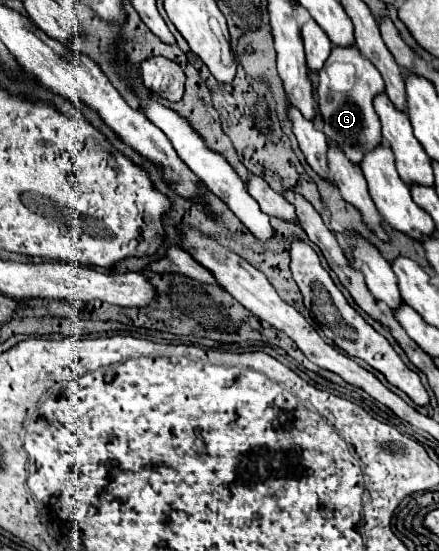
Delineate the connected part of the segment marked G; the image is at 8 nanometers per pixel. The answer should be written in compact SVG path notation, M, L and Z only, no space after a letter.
M333 47L325 65L331 65L331 63L351 63L355 67L355 83L345 93L331 91L329 75L325 73L325 69L321 69L317 95L319 95L319 111L321 111L321 117L325 123L323 133L327 135L329 141L337 143L337 147L341 147L341 151L345 151L345 157L351 159L351 163L361 165L365 151L373 151L373 147L379 147L383 143L381 121L373 109L373 99L377 95L385 93L385 83L383 83L383 77L377 73L377 69L373 67L373 63L369 63L369 59L365 59L357 51L357 47Z

